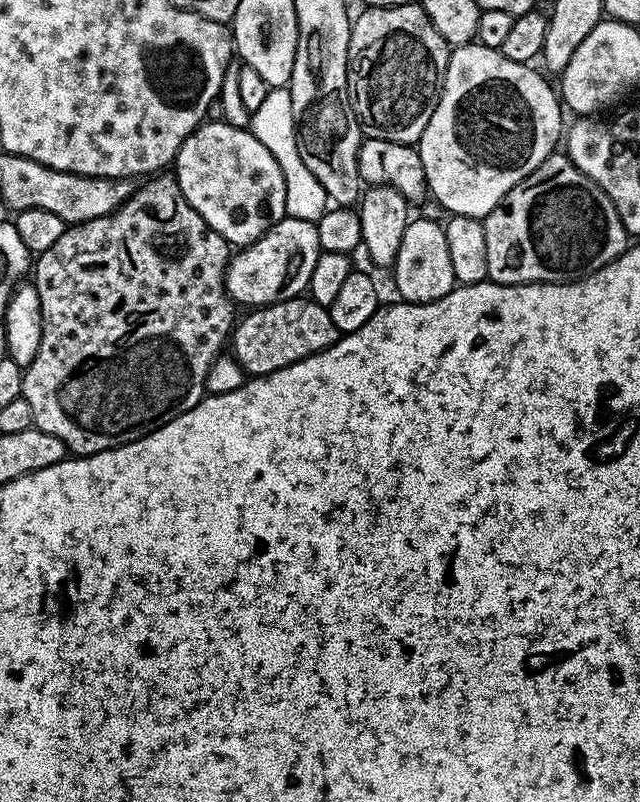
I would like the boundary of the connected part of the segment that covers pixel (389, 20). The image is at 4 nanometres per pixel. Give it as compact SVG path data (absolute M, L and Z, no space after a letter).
M397 2L389 8L369 6L360 17L355 17L352 20L352 33L348 43L348 99L352 102L356 119L360 121L363 135L373 140L415 145L419 141L420 135L426 130L426 122L430 122L430 114L434 114L436 109L436 103L440 97L440 85L443 84L446 74L449 51L450 45L442 38L442 34L438 34L438 30L434 30L430 18L424 13L423 7L419 3L404 4L404 2Z

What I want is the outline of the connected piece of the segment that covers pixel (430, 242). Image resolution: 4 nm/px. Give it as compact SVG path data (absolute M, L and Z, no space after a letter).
M409 219L406 234L402 234L402 246L398 246L398 258L394 265L399 299L410 304L433 304L450 294L457 287L454 266L450 266L450 249L446 246L446 234L439 223L432 220Z

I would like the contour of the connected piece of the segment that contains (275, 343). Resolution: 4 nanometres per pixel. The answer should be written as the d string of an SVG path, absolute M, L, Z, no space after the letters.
M304 294L245 312L248 313L237 322L232 332L230 354L249 377L268 376L302 358L318 354L334 346L342 335L338 326L334 326L334 318L330 318L327 308Z

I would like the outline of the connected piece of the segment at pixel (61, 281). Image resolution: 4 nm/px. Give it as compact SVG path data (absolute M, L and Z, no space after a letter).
M156 174L144 183L148 182L141 188L139 185L126 203L106 214L102 220L65 227L62 238L58 238L50 250L39 253L34 260L34 283L38 298L42 298L42 342L38 346L38 354L34 354L34 362L24 369L23 398L30 402L30 411L34 414L33 425L46 434L54 434L54 438L61 440L65 449L76 456L93 456L95 452L110 450L119 444L142 438L204 399L206 374L217 356L221 355L223 348L220 347L232 328L233 305L224 289L224 275L230 259L228 241L205 222L202 214L198 214L190 202L186 202L175 175Z

